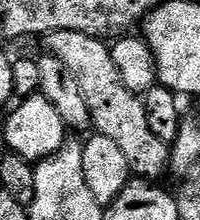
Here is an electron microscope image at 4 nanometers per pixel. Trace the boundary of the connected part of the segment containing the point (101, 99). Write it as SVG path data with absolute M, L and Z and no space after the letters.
M60 31L45 38L53 56L59 57L77 79L84 103L88 103L90 124L100 135L112 139L120 146L120 152L128 158L131 174L138 179L162 179L170 168L171 146L160 143L148 124L145 100L139 94L124 87L116 63L112 63L110 45L103 38L93 37L80 31Z

